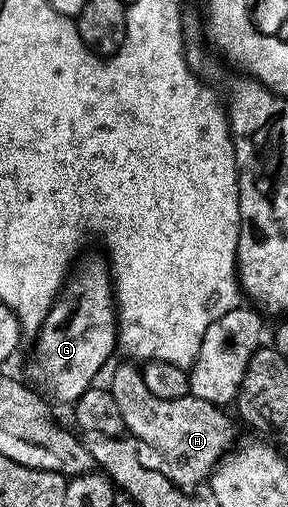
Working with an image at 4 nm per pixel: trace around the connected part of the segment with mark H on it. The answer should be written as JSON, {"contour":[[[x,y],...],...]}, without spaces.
{"contour":[[[124,360],[113,372],[112,379],[106,382],[106,389],[114,396],[114,404],[118,404],[118,412],[122,414],[124,429],[137,443],[145,442],[150,449],[157,450],[164,457],[163,465],[173,484],[181,488],[195,487],[192,485],[203,478],[205,481],[220,459],[233,449],[232,422],[221,407],[206,400],[191,396],[178,400],[158,400],[158,396],[153,396],[146,389],[146,380],[142,380],[140,372],[139,365]]]}

